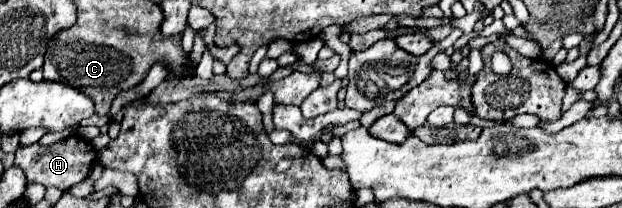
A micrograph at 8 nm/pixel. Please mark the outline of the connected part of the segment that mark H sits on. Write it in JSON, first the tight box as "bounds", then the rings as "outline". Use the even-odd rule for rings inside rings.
{"bounds":[16,135,98,191],"outline":[[[80,135],[64,137],[52,145],[32,143],[32,145],[20,145],[16,149],[16,163],[20,163],[20,167],[24,169],[28,181],[42,183],[44,187],[56,187],[60,191],[68,191],[72,185],[86,179],[90,175],[90,169],[92,169],[96,157],[98,157],[98,153],[96,153],[94,145],[88,143],[86,139],[82,139]]]}

